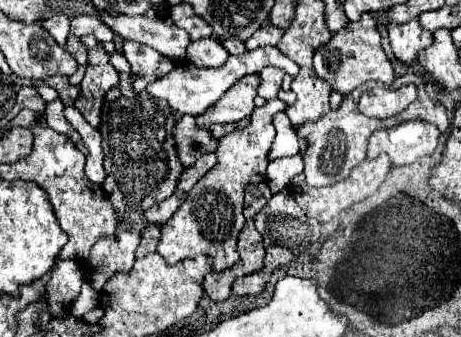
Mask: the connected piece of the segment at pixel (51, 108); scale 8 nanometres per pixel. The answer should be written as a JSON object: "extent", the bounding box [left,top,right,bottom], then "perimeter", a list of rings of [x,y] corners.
{"extent":[44,98,86,150],"perimeter":[[[60,98],[54,100],[54,102],[50,102],[50,104],[46,106],[46,112],[44,112],[44,114],[46,114],[46,122],[48,122],[48,126],[50,126],[52,130],[56,130],[56,132],[68,136],[68,138],[74,142],[74,146],[76,146],[78,150],[86,150],[86,146],[82,144],[78,132],[76,132],[76,130],[66,122],[62,110],[64,110],[64,104],[62,104]]]}

